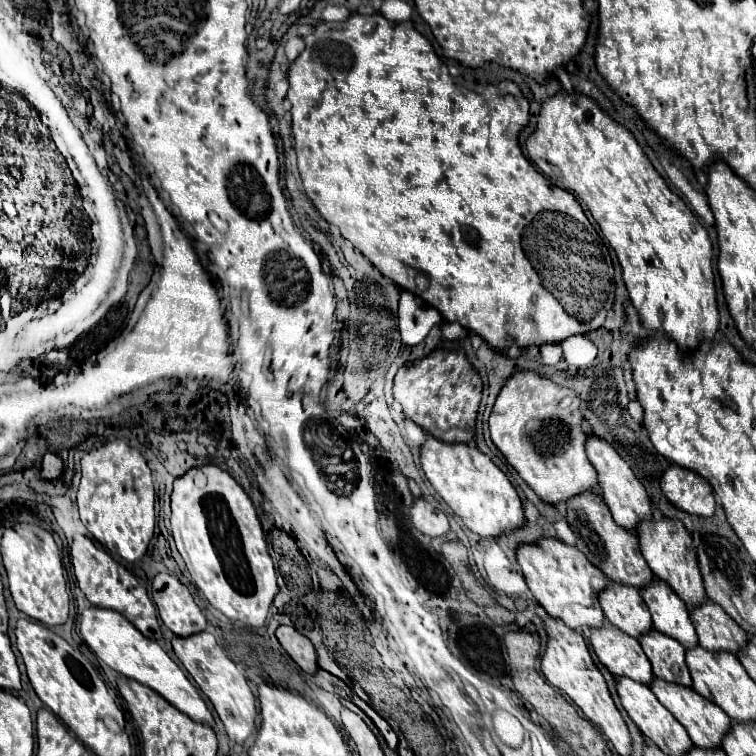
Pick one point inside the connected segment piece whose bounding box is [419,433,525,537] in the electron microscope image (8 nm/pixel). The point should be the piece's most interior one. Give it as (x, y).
(470, 483)

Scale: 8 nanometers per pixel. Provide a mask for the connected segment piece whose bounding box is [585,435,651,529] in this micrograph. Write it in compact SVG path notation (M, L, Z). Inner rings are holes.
M591 435L591 437L587 437L585 451L587 451L587 457L589 457L589 461L593 463L593 467L597 471L601 497L605 499L607 507L611 509L615 523L625 527L625 529L635 529L635 525L639 521L643 521L643 517L649 519L651 517L651 507L649 507L647 491L637 481L635 473L629 469L629 465L623 461L623 457L613 449L613 445L609 445L607 441L601 441L601 437L597 439L597 435Z

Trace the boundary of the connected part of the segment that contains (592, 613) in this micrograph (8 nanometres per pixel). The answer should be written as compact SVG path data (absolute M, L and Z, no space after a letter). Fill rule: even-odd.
M545 537L545 541L537 541L537 545L519 545L515 557L529 591L551 617L561 619L575 631L581 631L583 627L601 627L605 623L605 615L597 599L599 591L605 589L605 575L601 569L591 565L577 547L555 537Z

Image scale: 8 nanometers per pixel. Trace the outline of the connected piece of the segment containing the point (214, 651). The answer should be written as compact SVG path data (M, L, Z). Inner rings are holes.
M201 631L197 635L189 635L189 637L175 637L171 643L173 643L173 651L175 651L177 659L183 663L183 667L195 679L199 689L213 703L219 719L223 721L223 725L227 729L229 739L243 745L249 739L249 735L253 733L255 717L257 717L255 697L253 697L253 691L251 691L247 679L243 677L243 673L225 655L225 651L217 645L215 637L207 631Z

